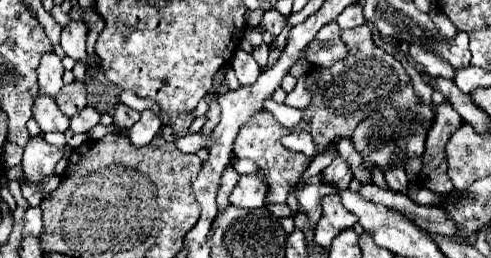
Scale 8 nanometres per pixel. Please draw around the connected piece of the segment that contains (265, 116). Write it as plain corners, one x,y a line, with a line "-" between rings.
263,111
263,113
253,115
253,119
249,119
241,127
241,131
235,139
235,145
233,145
235,157
249,157
265,171
267,181
269,181
269,195
267,195
269,203
285,203
289,189
299,183
299,177
309,167
309,159
305,155
293,153
293,151
289,151
287,147
281,145
279,137
287,135
287,133
291,133
291,129
281,127
279,121
269,111

